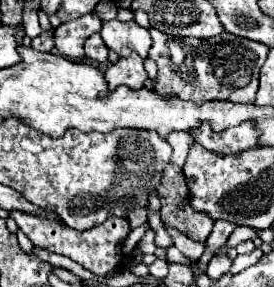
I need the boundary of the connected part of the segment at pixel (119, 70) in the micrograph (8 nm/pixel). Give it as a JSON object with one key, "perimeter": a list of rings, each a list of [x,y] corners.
{"perimeter":[[[131,54],[127,58],[119,58],[115,64],[111,64],[105,70],[107,88],[115,90],[119,86],[127,86],[131,90],[139,90],[143,82],[147,80],[147,72],[143,68],[143,60],[137,54]]]}

